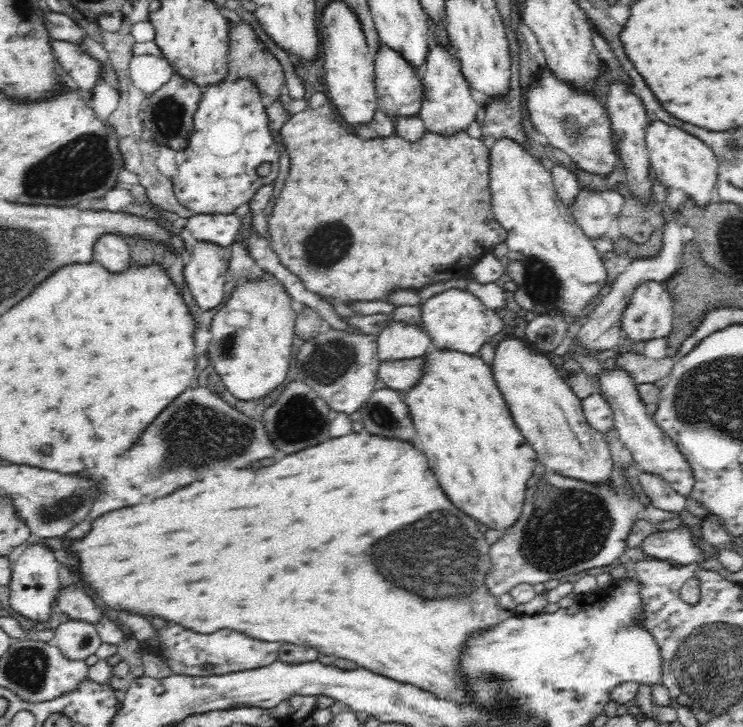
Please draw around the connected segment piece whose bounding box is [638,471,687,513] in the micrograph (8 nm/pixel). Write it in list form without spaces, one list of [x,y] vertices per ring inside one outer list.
[[[639,471],[638,481],[650,504],[668,511],[680,512],[686,508],[686,497],[661,476]]]

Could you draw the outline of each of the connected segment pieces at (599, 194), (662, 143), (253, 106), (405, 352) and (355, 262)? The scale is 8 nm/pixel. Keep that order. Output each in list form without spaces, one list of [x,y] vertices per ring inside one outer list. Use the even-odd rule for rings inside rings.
[[[581,186],[568,202],[572,218],[592,240],[608,233],[611,221],[619,216],[623,204],[624,197],[606,186]]]
[[[653,120],[646,128],[646,141],[652,168],[659,173],[659,180],[670,191],[682,196],[694,196],[698,203],[710,201],[710,191],[717,184],[718,156],[698,136],[686,132],[680,126],[668,124],[666,120]]]
[[[227,75],[219,81],[204,85],[204,92],[193,120],[194,132],[190,134],[188,143],[176,149],[176,172],[170,178],[173,193],[184,208],[188,208],[195,215],[234,213],[238,206],[252,201],[256,191],[263,184],[268,184],[278,177],[282,144],[272,132],[267,107],[267,98],[261,94],[259,84],[251,76]],[[263,163],[271,164],[272,171],[268,176],[258,174],[258,167]]]
[[[389,320],[377,329],[380,359],[418,358],[432,346],[431,336],[424,325],[416,322]]]
[[[316,92],[312,94],[308,103],[308,107],[292,115],[281,130],[284,146],[288,145],[286,149],[290,149],[292,169],[281,189],[274,212],[269,218],[272,248],[280,255],[286,268],[302,279],[306,289],[320,296],[329,296],[346,303],[348,300],[384,300],[385,294],[394,286],[420,289],[424,285],[458,276],[487,253],[492,245],[506,242],[508,231],[498,222],[492,208],[487,159],[489,150],[484,144],[483,137],[471,138],[467,128],[454,133],[440,133],[428,128],[418,140],[408,140],[399,133],[386,134],[386,136],[376,134],[370,138],[363,138],[354,134],[354,131],[350,132],[342,124],[342,115],[338,114],[336,106],[330,102],[326,94]]]

